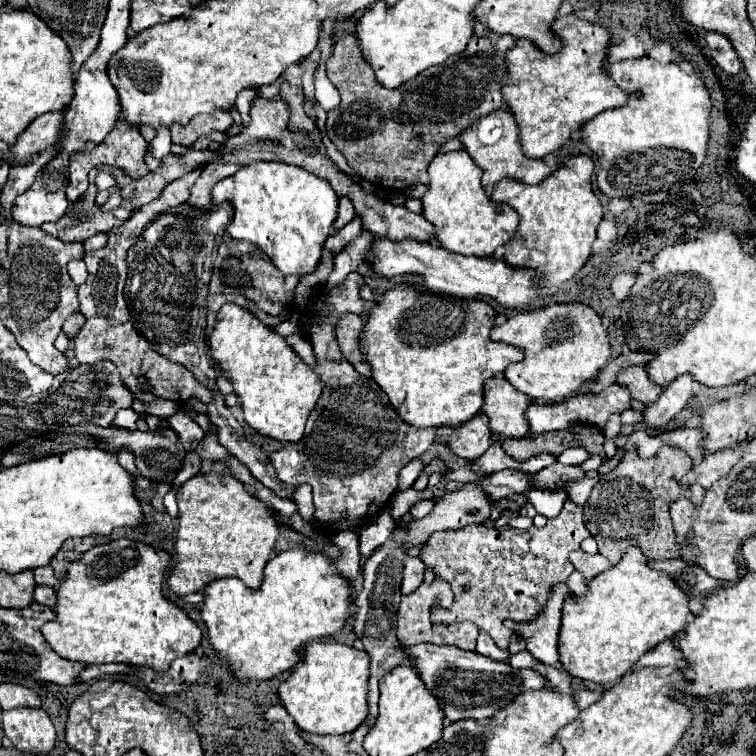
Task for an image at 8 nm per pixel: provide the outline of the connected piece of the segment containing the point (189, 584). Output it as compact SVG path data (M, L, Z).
M208 472L190 478L176 494L180 528L176 538L176 566L168 578L170 590L186 596L204 590L216 578L240 578L248 588L262 586L264 566L280 536L274 512L252 496L246 486L228 472Z

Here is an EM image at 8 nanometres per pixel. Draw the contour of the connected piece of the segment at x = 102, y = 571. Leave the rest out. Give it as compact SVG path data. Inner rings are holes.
M112 540L102 546L94 546L84 556L68 566L68 578L58 586L58 606L56 606L56 620L42 626L44 638L52 644L60 656L84 664L134 664L134 666L148 666L156 672L168 670L172 660L178 656L190 654L200 646L202 630L200 626L188 616L184 608L174 604L162 594L162 580L172 570L174 558L160 548L138 540Z

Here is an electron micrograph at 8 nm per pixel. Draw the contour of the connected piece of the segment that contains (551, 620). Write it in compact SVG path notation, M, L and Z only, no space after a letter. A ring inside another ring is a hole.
M558 583L552 588L552 598L548 600L548 606L540 612L540 618L534 618L520 634L524 634L526 648L532 652L532 656L540 658L544 664L550 664L558 670L562 670L560 654L558 654L558 634L562 626L562 608L566 598L572 594L565 583Z

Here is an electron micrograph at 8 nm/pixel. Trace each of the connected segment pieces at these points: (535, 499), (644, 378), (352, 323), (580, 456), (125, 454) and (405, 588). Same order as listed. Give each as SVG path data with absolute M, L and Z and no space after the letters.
M530 490L526 494L528 502L532 502L532 506L538 510L538 514L546 516L546 518L556 518L556 514L560 514L562 510L562 492L536 492Z
M634 364L628 370L622 370L616 382L622 386L628 386L632 392L632 398L644 404L656 402L656 398L664 392L664 386L650 380L644 364Z
M346 314L336 328L336 336L340 342L340 350L344 354L344 358L348 358L348 362L356 364L356 362L364 362L364 352L360 346L360 336L364 332L364 320L356 314Z
M576 447L573 449L566 449L565 453L562 453L557 461L563 464L577 464L582 463L589 458L588 452L582 447Z
M123 448L118 453L118 460L128 472L132 472L132 474L136 474L138 472L137 467L135 465L135 457L134 455L128 451L126 448Z
M408 556L404 561L402 578L402 594L410 594L416 590L424 580L425 564L419 557Z

